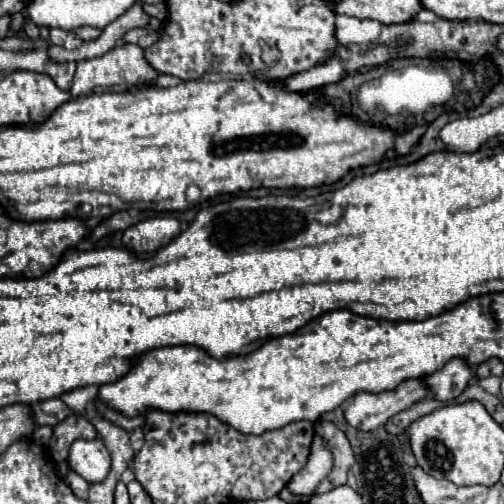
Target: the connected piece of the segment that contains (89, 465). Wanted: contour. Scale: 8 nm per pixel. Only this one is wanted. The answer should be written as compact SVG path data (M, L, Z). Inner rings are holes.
M101 438L95 440L75 440L69 448L69 468L85 478L89 484L105 480L109 474L111 458Z

